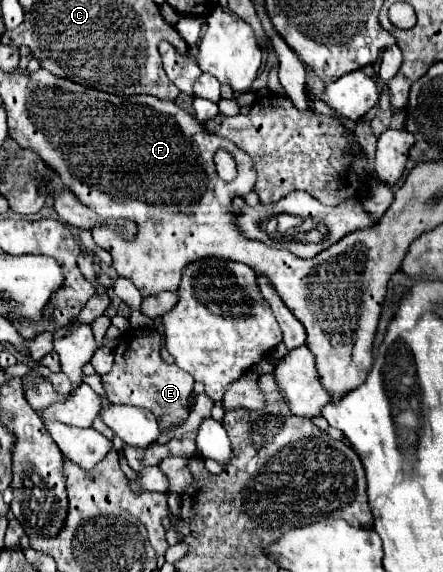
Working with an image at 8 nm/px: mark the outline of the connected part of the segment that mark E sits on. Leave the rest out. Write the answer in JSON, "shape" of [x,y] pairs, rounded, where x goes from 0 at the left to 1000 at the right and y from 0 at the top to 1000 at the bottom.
{"shape":[[[291,577],[273,584],[260,608],[260,636],[246,654],[233,657],[233,678],[242,699],[255,706],[300,706],[332,713],[350,724],[363,755],[377,755],[404,741],[418,741],[431,717],[436,657],[409,647],[400,636],[377,636],[363,626],[363,584],[354,577]]]}

